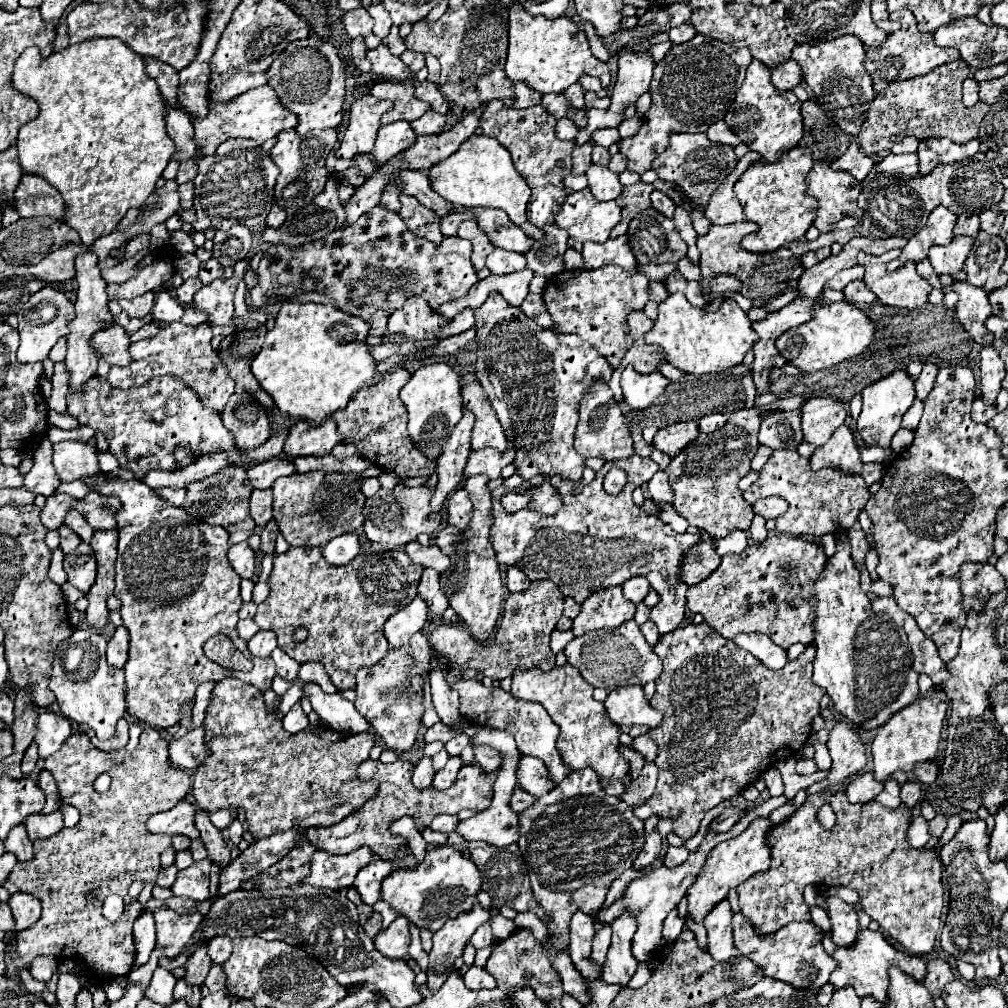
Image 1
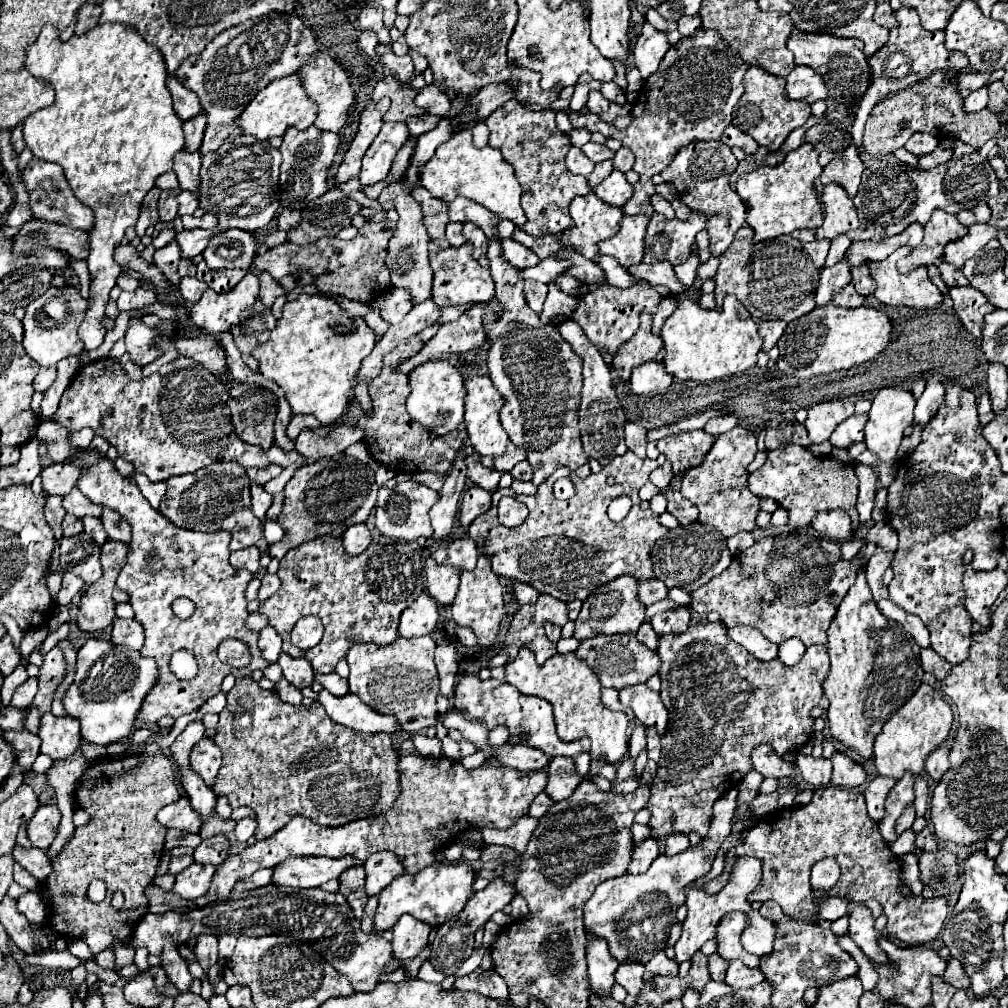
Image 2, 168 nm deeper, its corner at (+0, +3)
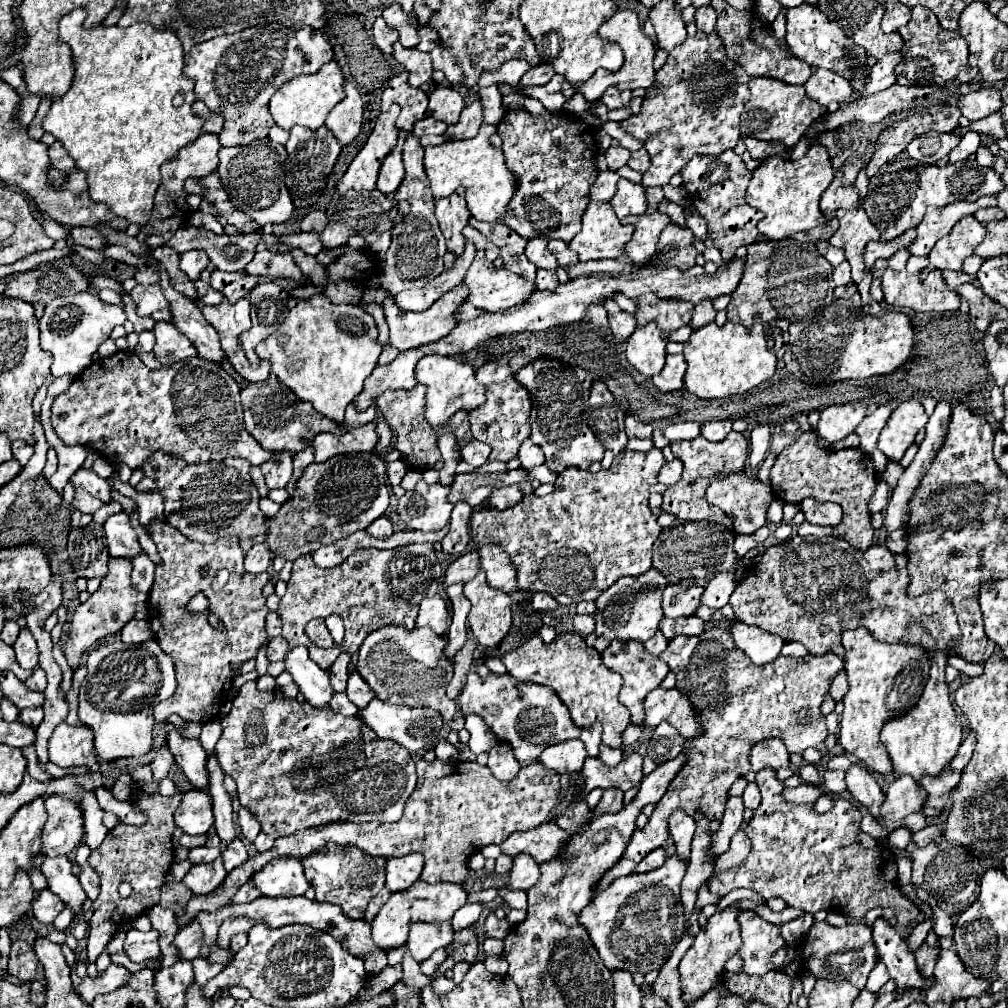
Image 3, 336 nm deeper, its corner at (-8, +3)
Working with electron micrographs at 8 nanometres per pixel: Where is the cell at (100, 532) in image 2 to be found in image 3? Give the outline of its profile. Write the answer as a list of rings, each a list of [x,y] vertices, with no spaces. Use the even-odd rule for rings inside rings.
[[[119,512],[111,516],[105,524],[105,534],[109,542],[109,554],[111,558],[135,558],[143,552],[137,532],[131,526],[131,520],[125,512]]]

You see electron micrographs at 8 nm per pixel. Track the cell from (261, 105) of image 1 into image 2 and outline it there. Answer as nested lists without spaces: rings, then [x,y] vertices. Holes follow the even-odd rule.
[[[291,74],[273,80],[269,86],[259,90],[237,118],[237,124],[241,124],[241,130],[245,134],[257,136],[259,140],[269,140],[273,136],[283,136],[289,126],[295,126],[297,130],[305,130],[315,122],[315,118],[317,118],[317,106],[307,98],[303,86],[299,84],[299,78]]]

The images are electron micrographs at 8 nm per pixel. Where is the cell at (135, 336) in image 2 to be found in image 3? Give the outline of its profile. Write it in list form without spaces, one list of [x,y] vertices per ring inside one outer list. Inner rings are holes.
[[[157,322],[153,332],[157,336],[153,352],[163,366],[197,356],[197,350],[189,342],[189,338],[183,332],[179,332],[171,322]]]

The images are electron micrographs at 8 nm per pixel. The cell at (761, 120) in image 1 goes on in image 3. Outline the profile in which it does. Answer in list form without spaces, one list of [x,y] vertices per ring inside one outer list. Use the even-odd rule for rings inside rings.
[[[751,78],[749,80],[751,96],[745,102],[745,108],[741,112],[741,136],[753,136],[757,140],[779,140],[787,148],[795,146],[799,138],[805,134],[805,130],[823,118],[827,114],[827,106],[817,104],[815,100],[809,100],[805,96],[803,86],[791,86],[783,84],[775,78]]]

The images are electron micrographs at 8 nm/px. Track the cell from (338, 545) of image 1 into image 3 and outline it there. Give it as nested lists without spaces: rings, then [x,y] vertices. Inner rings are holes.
[[[381,516],[379,520],[375,520],[373,524],[369,524],[367,532],[373,536],[373,538],[389,538],[393,534],[393,524],[389,518]]]

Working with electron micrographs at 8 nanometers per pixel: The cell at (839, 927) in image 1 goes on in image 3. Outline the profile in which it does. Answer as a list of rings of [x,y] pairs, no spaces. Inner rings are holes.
[[[883,918],[873,924],[873,940],[881,962],[887,966],[891,980],[895,980],[895,994],[905,994],[911,988],[927,990],[933,986],[933,976],[925,978],[915,962],[915,954],[899,932]]]

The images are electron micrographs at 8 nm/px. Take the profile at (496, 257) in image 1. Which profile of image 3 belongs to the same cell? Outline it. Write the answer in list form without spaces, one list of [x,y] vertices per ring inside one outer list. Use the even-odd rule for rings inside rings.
[[[543,238],[529,240],[525,252],[527,252],[527,258],[529,258],[537,268],[545,268],[545,270],[555,270],[555,268],[559,268],[557,258],[549,252],[547,240],[543,240]]]

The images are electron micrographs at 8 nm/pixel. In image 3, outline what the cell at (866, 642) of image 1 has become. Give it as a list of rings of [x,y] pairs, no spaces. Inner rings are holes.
[[[845,630],[845,670],[849,680],[849,692],[843,698],[845,710],[841,714],[839,744],[847,754],[853,754],[863,764],[879,774],[893,772],[893,764],[885,746],[879,740],[879,730],[885,720],[895,716],[895,710],[913,708],[921,698],[923,688],[929,680],[929,658],[917,646],[903,644],[883,644],[871,636],[869,630]]]

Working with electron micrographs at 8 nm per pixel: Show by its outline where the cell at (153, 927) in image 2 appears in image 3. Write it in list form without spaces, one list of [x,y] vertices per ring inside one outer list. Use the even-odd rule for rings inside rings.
[[[129,930],[125,938],[125,954],[131,958],[131,962],[143,962],[149,958],[155,958],[159,950],[159,936],[155,930],[149,932],[139,932],[139,930]]]

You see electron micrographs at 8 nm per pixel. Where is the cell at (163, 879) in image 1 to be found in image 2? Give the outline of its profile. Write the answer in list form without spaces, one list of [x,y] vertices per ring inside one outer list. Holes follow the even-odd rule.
[[[179,856],[179,858],[171,858],[169,862],[169,874],[179,874],[181,870],[185,870],[189,864],[193,862],[193,856]]]

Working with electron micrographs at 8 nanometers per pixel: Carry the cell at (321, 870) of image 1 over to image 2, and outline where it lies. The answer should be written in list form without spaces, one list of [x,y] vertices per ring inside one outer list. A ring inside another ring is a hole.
[[[291,856],[285,862],[277,864],[273,872],[273,884],[291,886],[291,888],[313,888],[341,876],[341,872],[355,866],[357,860],[347,856],[345,860],[337,858],[317,858],[317,856]]]

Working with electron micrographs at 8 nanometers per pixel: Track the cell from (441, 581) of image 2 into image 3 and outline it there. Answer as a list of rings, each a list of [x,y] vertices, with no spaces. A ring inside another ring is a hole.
[[[475,550],[475,552],[467,552],[467,554],[459,556],[459,558],[447,568],[445,584],[453,584],[453,582],[469,582],[479,570],[481,570],[481,566],[479,566],[477,550]]]

